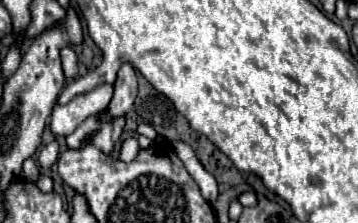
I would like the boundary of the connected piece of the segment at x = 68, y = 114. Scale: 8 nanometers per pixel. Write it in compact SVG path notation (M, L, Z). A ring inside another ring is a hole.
M101 84L85 94L75 96L67 104L57 104L51 114L51 132L55 136L67 136L71 134L83 120L87 120L93 114L99 114L107 108L109 100L113 96L111 84Z

